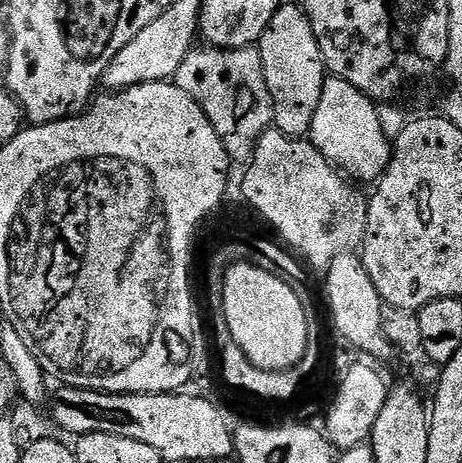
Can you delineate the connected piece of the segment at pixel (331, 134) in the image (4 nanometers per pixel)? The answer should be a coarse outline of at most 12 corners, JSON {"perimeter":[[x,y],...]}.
{"perimeter":[[328,76],[309,140],[356,182],[391,161],[376,102]]}

